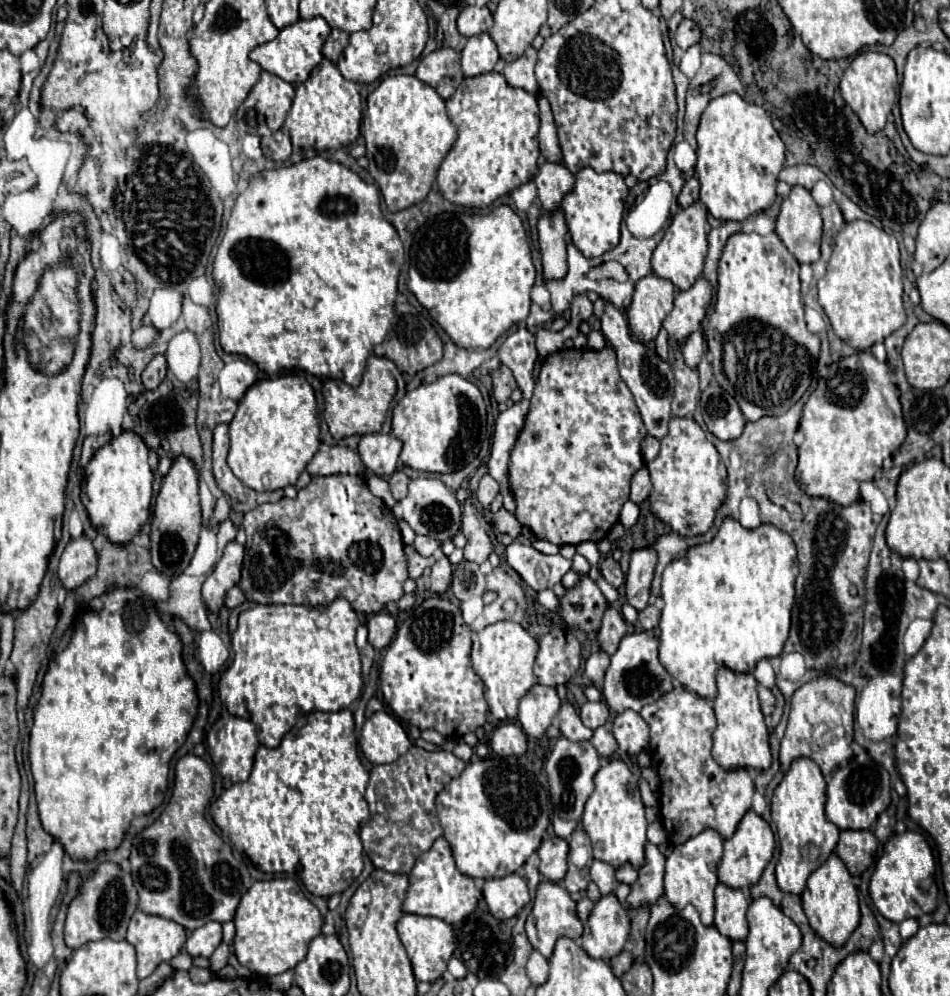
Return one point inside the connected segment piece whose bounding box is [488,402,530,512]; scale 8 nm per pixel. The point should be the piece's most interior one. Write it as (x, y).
(510, 422)

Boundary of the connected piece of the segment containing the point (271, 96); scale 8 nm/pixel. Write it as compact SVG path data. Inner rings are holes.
M262 72L256 86L236 112L238 130L246 134L264 136L272 134L284 124L286 112L294 100L294 86L282 78Z

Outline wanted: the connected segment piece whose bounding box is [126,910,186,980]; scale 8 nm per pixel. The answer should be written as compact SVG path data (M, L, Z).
M136 910L126 940L136 948L138 978L142 980L150 976L160 962L168 962L180 952L186 942L186 932L172 920Z

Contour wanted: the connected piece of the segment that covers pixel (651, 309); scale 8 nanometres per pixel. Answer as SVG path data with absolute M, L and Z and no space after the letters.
M654 274L642 278L636 284L632 304L628 308L628 326L630 332L640 342L656 340L662 320L672 310L674 286L668 280L662 280Z

